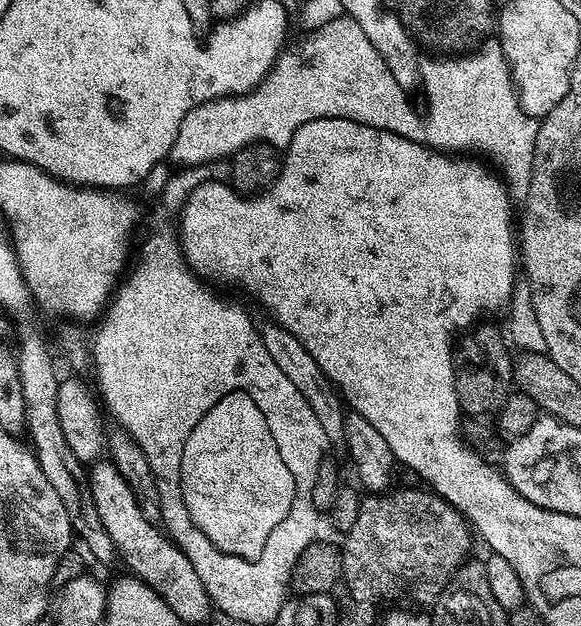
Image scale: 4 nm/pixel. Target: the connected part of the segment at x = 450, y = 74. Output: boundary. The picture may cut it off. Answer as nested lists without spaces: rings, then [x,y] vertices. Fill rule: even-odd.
[[[489,41],[481,45],[477,52],[463,56],[436,56],[433,59],[433,62],[425,61],[422,66],[422,88],[428,96],[428,110],[423,115],[428,122],[428,126],[424,126],[424,145],[438,151],[459,152],[464,156],[471,155],[468,153],[473,150],[474,153],[481,154],[476,155],[481,159],[489,158],[500,169],[499,177],[506,187],[508,198],[523,200],[530,188],[534,144],[540,124],[537,119],[522,112],[516,86],[512,82],[512,73],[499,41]]]

